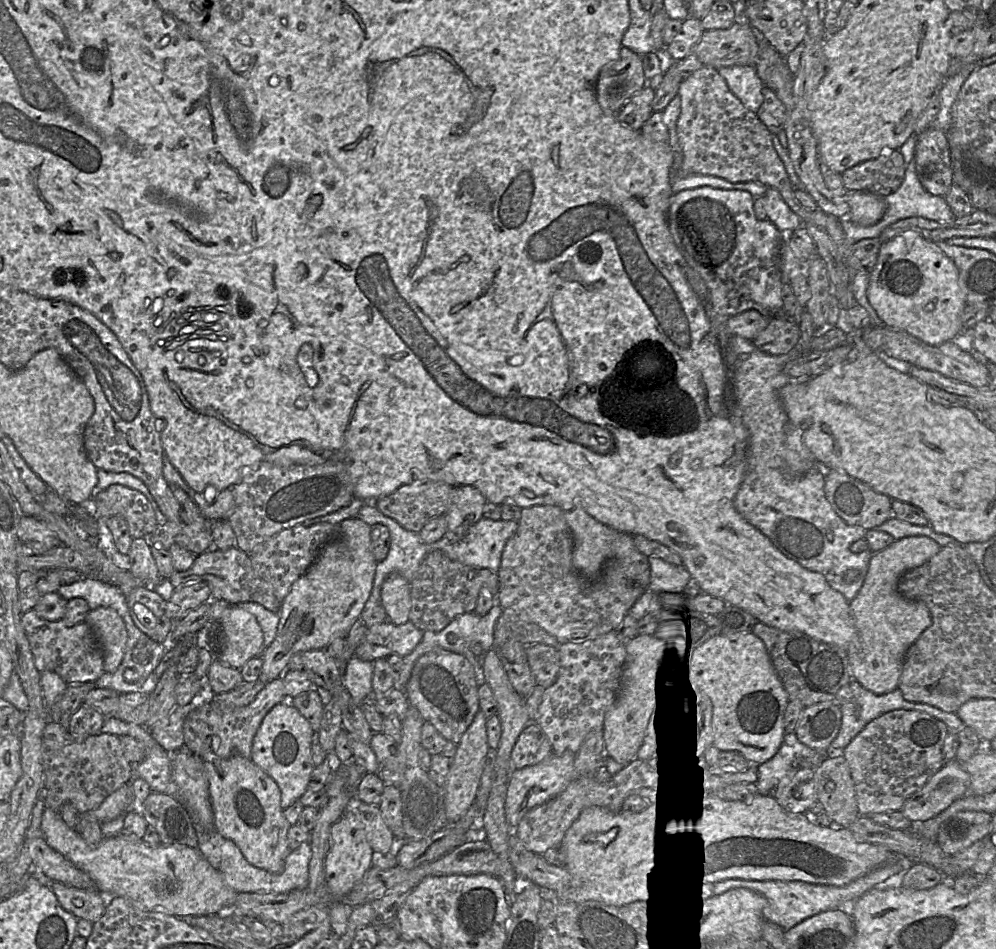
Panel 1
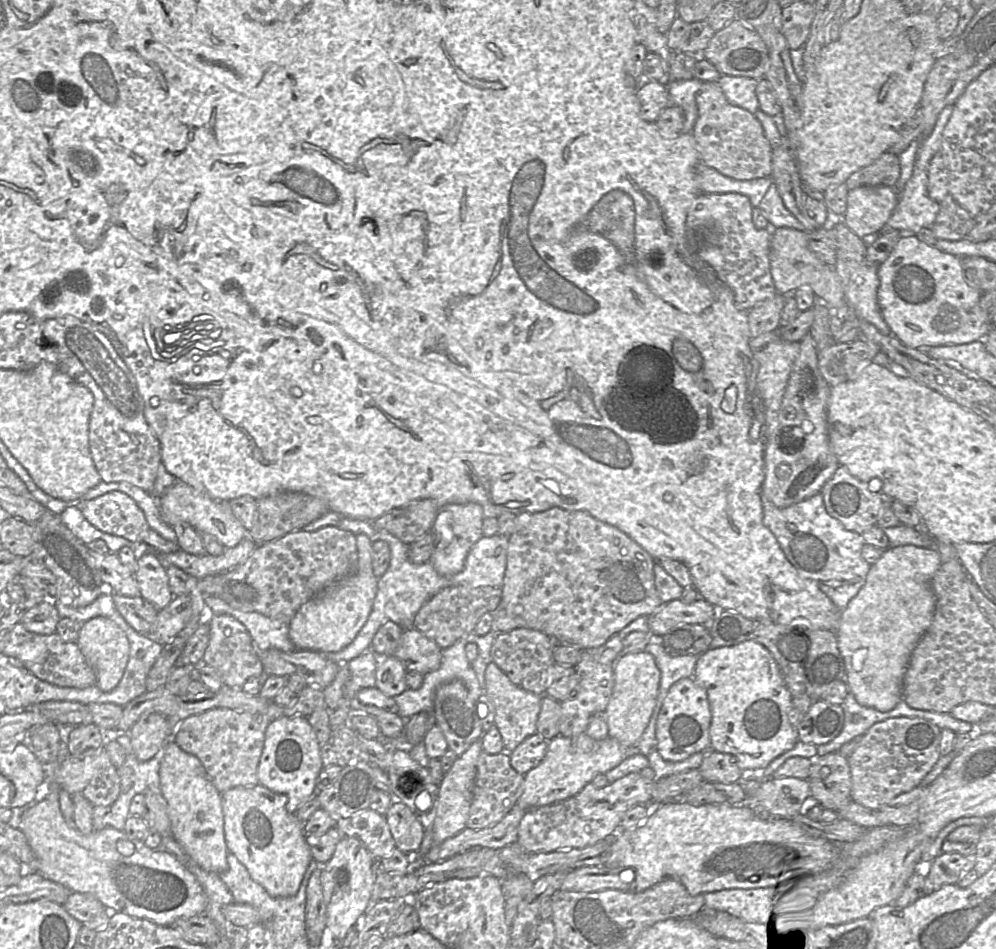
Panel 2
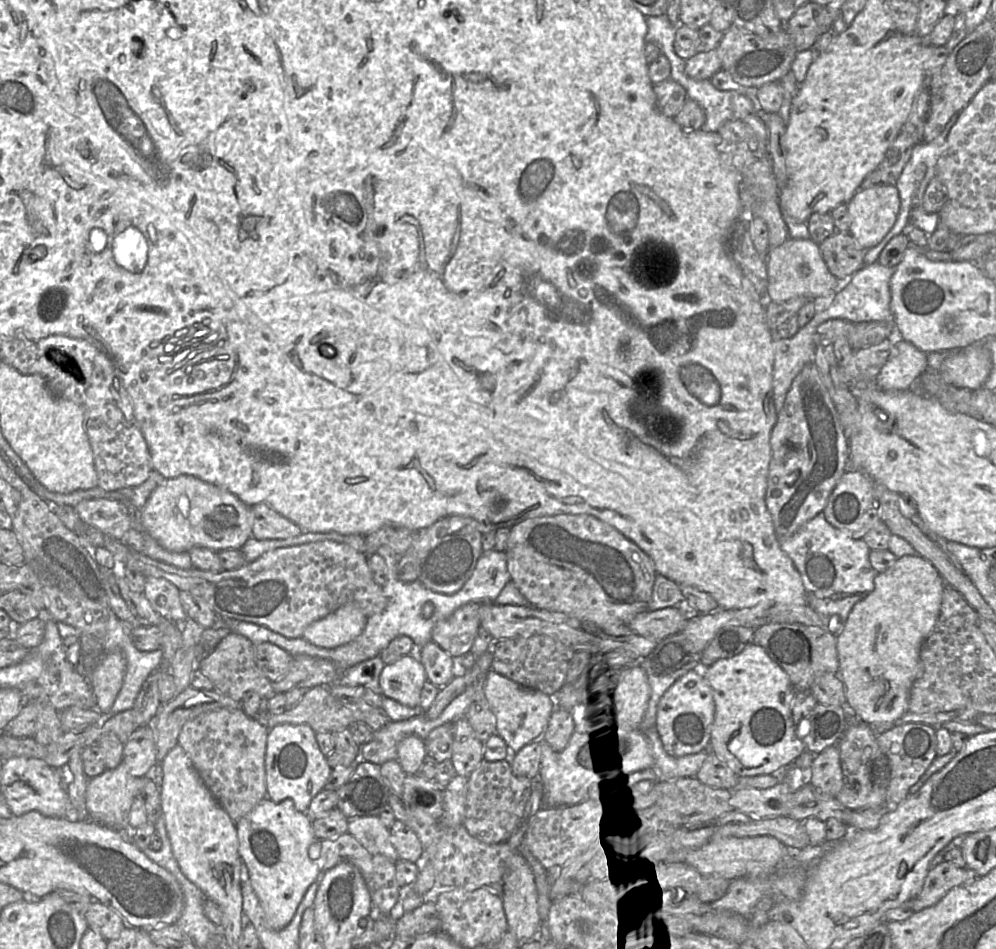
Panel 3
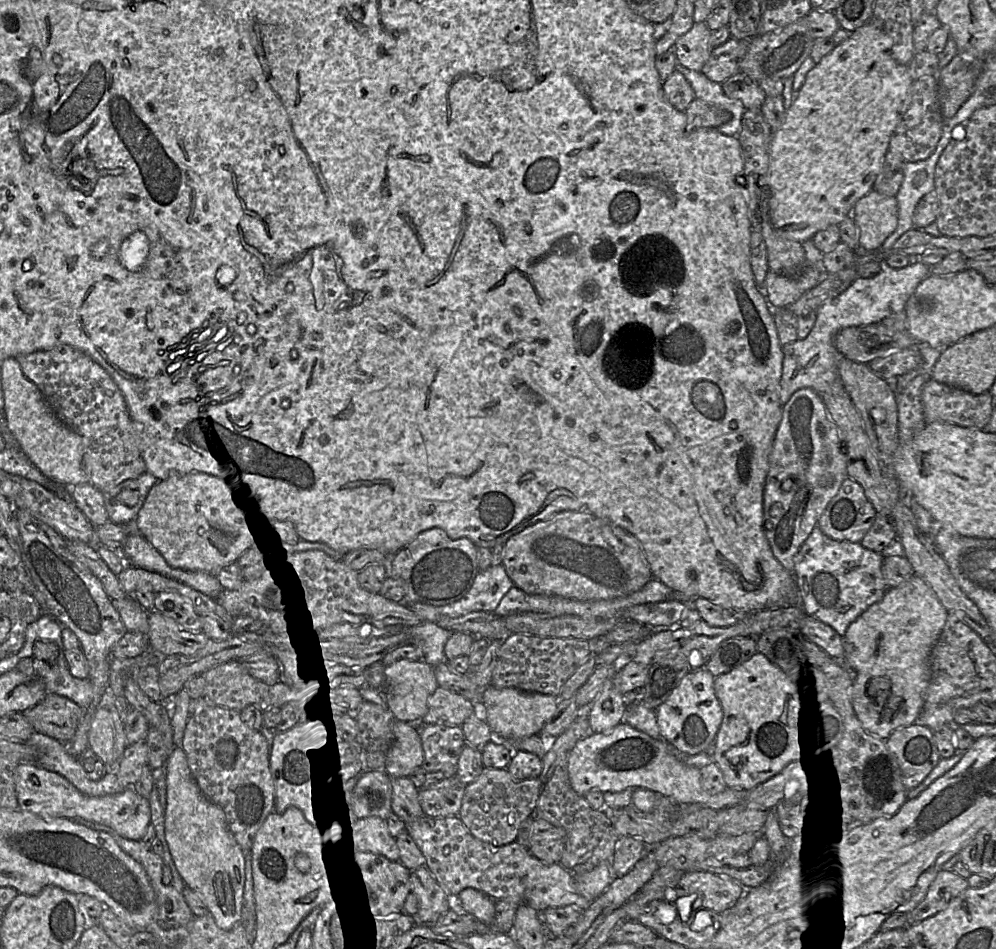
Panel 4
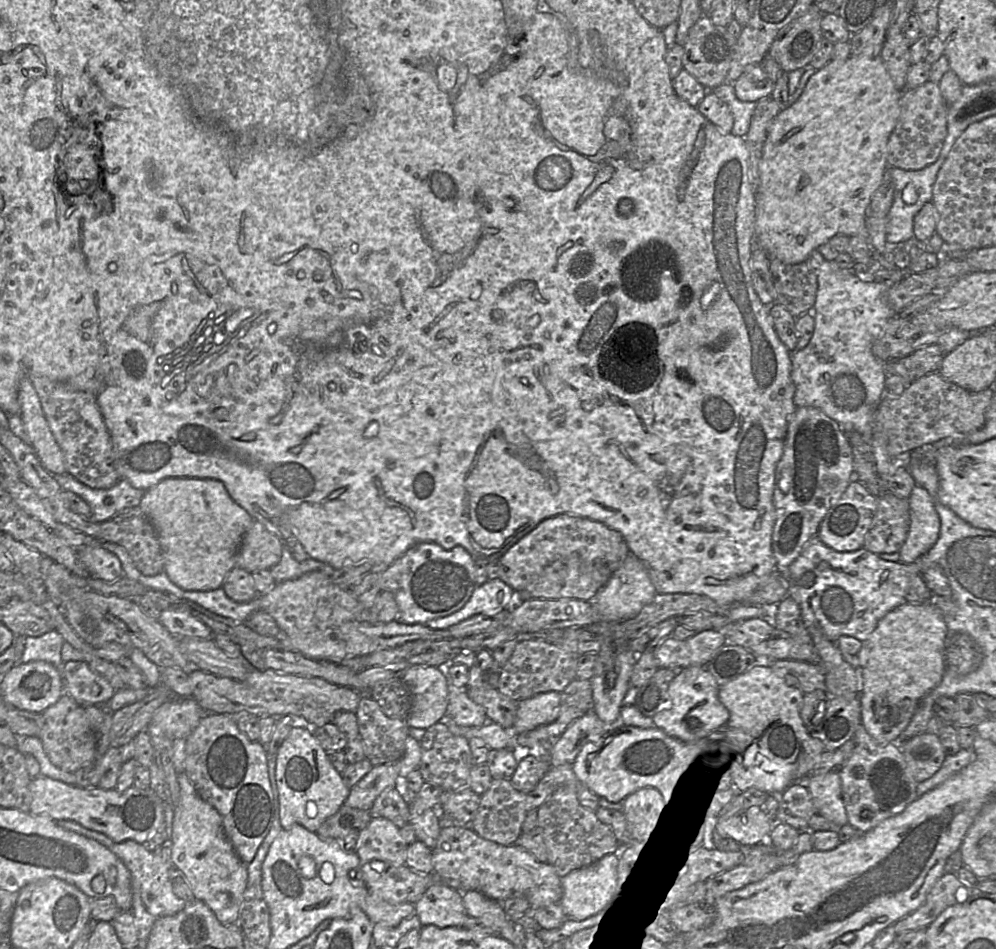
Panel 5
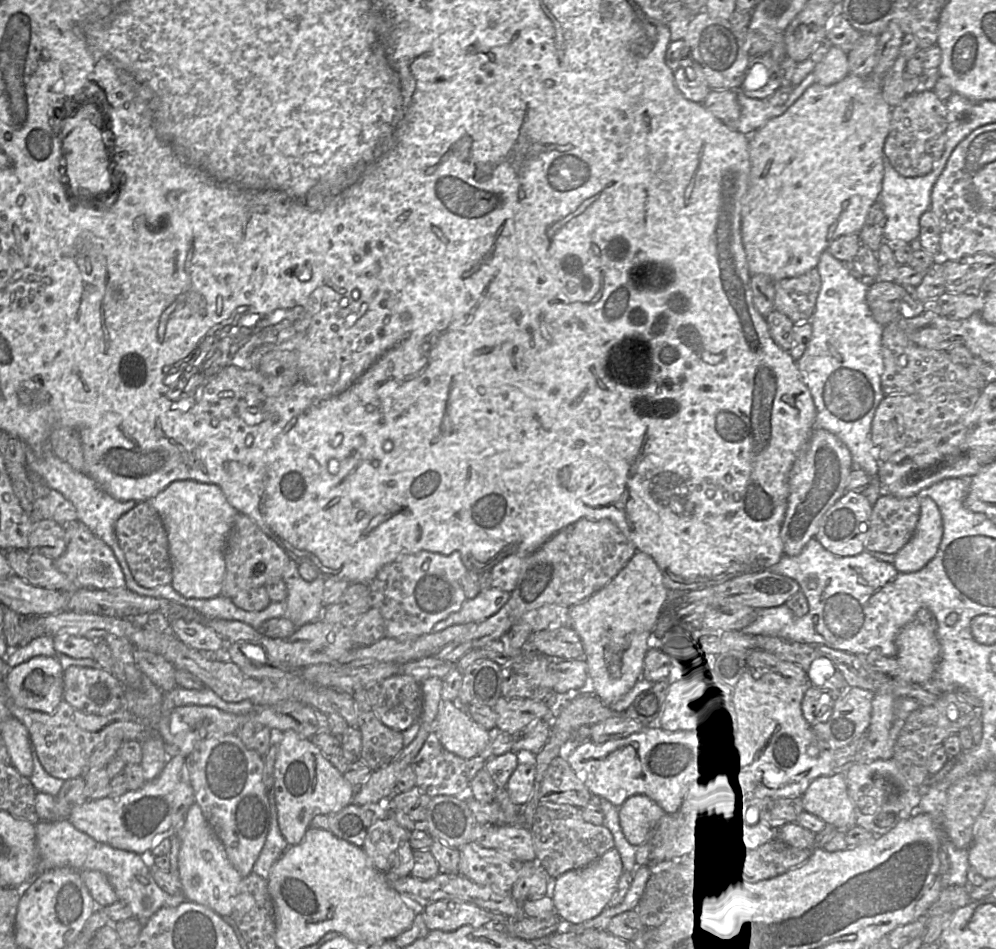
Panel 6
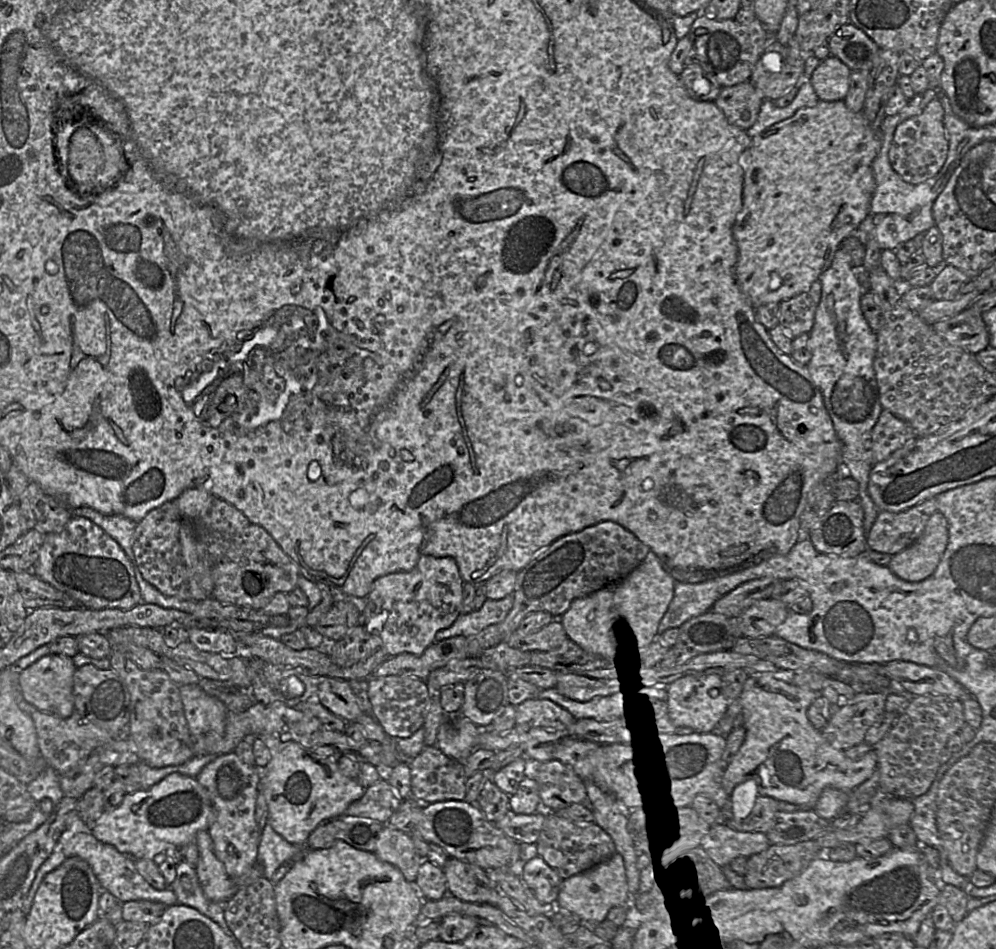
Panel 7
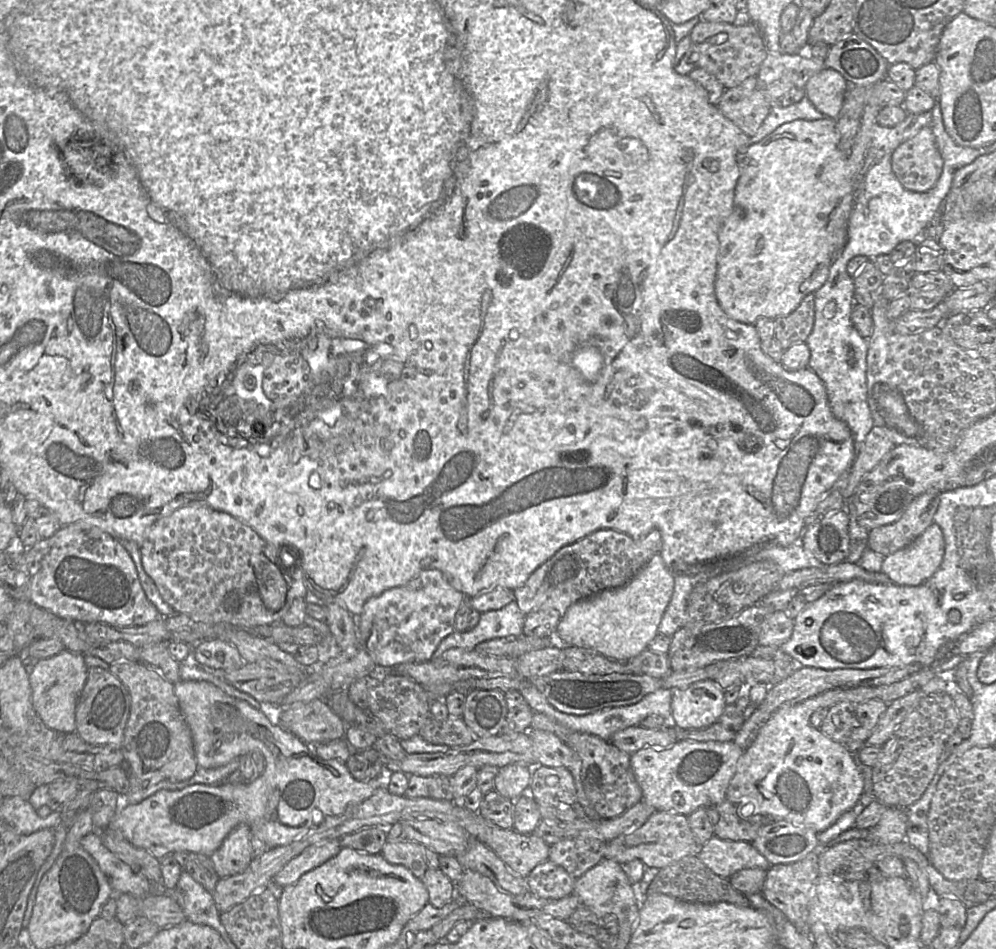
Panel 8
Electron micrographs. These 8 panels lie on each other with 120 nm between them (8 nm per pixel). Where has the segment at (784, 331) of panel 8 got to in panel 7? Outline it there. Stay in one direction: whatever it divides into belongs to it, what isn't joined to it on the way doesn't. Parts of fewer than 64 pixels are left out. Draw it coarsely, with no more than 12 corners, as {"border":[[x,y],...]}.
{"border":[[822,284],[779,303],[793,338],[812,329]]}

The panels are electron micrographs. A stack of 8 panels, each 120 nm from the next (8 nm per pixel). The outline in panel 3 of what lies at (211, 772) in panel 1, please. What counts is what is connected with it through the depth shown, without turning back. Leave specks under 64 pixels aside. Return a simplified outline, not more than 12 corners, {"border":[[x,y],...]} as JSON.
{"border":[[267,797],[235,822],[266,923],[322,874],[312,820]]}

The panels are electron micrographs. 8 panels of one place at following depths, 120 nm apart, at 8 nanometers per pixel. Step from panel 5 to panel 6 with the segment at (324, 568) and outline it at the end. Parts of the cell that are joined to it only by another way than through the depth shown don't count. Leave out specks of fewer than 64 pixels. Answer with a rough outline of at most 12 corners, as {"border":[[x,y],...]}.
{"border":[[291,559],[285,617],[297,627],[324,621],[328,577],[301,576]]}

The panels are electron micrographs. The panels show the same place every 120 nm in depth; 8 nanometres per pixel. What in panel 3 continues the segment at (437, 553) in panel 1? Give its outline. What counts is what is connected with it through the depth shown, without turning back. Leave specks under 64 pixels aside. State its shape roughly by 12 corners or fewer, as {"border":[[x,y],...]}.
{"border":[[467,603],[433,628],[452,658],[471,651],[481,603]]}

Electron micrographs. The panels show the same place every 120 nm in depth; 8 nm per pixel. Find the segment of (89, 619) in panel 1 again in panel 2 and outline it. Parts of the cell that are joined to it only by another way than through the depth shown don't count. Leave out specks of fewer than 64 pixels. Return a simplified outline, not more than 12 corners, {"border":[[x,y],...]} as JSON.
{"border":[[112,620],[82,624],[77,644],[103,692],[119,684],[129,641]]}

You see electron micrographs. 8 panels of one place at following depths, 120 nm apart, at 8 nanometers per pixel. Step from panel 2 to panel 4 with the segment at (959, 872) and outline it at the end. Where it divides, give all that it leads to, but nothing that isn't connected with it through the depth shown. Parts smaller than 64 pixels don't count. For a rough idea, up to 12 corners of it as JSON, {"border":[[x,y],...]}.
{"border":[[940,870],[924,899],[905,914],[906,926],[943,910],[968,888],[965,878]]}

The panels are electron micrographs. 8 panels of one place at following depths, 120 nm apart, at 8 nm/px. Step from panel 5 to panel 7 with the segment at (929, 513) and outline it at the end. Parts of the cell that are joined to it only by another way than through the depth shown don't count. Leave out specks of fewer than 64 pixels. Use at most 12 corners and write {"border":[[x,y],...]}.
{"border":[[936,511],[923,534],[889,569],[920,582],[937,569],[948,522]]}

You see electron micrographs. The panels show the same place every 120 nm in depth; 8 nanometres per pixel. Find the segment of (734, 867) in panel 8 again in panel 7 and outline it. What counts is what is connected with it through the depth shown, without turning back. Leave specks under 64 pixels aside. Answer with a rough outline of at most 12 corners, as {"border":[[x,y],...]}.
{"border":[[712,826],[702,856],[719,867],[770,846],[766,834]]}

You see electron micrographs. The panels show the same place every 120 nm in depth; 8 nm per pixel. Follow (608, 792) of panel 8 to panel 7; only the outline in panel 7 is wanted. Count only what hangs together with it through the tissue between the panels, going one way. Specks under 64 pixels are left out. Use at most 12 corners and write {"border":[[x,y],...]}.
{"border":[[546,699],[516,707],[516,725],[563,730],[576,722]]}

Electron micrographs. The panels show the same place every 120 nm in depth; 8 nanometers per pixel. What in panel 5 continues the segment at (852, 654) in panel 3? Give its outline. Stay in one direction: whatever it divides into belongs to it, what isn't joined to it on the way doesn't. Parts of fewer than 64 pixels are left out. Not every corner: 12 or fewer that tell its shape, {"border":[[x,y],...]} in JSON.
{"border":[[933,603],[885,615],[860,651],[861,722],[899,742],[945,673]]}

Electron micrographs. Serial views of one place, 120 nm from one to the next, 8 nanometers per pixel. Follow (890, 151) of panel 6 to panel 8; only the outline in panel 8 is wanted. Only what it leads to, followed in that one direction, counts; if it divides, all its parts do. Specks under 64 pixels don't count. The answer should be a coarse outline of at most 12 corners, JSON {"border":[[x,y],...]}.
{"border":[[931,125],[891,158],[902,186],[934,187],[943,159]]}

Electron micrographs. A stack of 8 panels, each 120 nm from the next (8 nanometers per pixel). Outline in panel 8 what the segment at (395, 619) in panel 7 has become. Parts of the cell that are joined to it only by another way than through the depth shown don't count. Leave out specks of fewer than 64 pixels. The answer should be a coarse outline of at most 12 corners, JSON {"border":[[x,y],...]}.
{"border":[[438,569],[369,598],[376,665],[429,661],[465,595]]}

